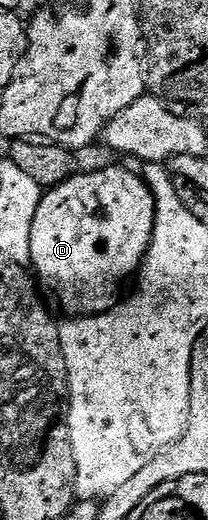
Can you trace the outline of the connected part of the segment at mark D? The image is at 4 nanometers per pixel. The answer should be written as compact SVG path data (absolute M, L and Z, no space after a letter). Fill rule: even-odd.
M99 168L96 172L87 172L76 174L64 184L59 184L55 188L44 191L42 200L37 206L36 218L33 219L32 226L32 254L30 263L33 265L34 271L40 277L44 276L49 283L55 284L55 292L59 295L59 300L63 303L63 308L67 312L76 312L76 317L98 316L100 312L109 312L115 307L120 299L119 287L126 282L127 279L134 277L138 273L143 257L147 254L147 247L151 245L151 235L155 229L155 196L151 193L151 187L147 185L147 181L143 179L138 171L130 172L127 168Z

